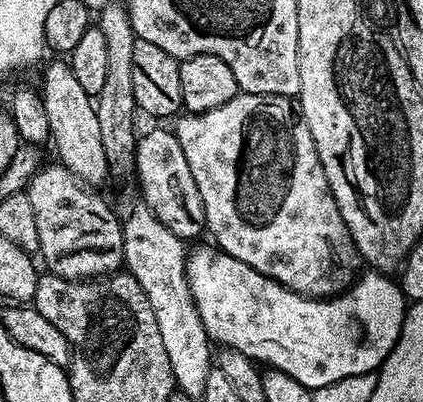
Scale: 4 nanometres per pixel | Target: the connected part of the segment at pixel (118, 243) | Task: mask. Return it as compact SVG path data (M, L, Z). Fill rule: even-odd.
M52 163L53 165L46 164L40 168L33 178L29 181L27 192L31 199L31 208L35 211L35 223L39 227L39 257L42 261L45 260L45 269L50 273L54 273L56 277L65 277L69 281L80 281L82 279L100 279L106 275L112 275L122 268L123 254L125 252L125 231L123 228L123 221L120 216L116 217L114 206L108 201L105 202L100 197L96 188L90 187L84 181L80 181L74 173L67 171L65 166L60 163Z

